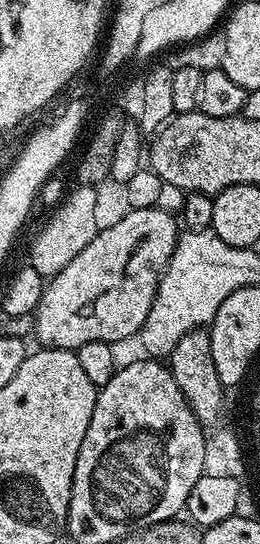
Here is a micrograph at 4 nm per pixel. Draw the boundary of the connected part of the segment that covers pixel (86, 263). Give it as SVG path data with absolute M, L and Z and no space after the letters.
M164 207L155 208L129 208L126 216L118 218L114 224L109 224L100 229L95 238L91 238L91 242L87 242L87 246L83 246L83 250L79 250L79 254L75 254L75 258L71 258L71 262L67 262L67 266L63 266L63 270L59 270L59 274L55 274L46 283L45 292L41 295L41 301L37 303L37 311L32 313L33 318L33 336L36 343L41 346L51 348L67 348L76 350L79 346L83 346L87 342L107 342L116 345L117 340L125 340L128 336L136 337L141 331L143 322L147 322L147 314L151 310L151 302L157 293L157 284L161 280L161 273L165 271L165 267L169 265L169 259L175 246L177 245L177 237L179 235L179 220L176 215L173 216L169 212L164 212Z

